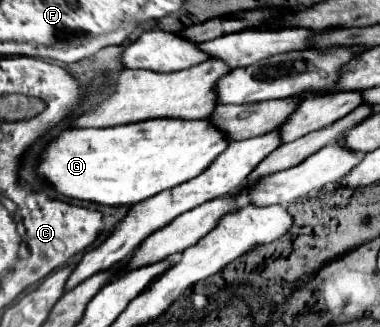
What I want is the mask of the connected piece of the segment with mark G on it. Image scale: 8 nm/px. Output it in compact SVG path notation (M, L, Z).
M145 120L109 128L71 128L61 130L43 146L37 176L51 184L57 194L73 200L95 202L101 206L131 206L199 176L227 144L225 134L209 124L209 120Z

